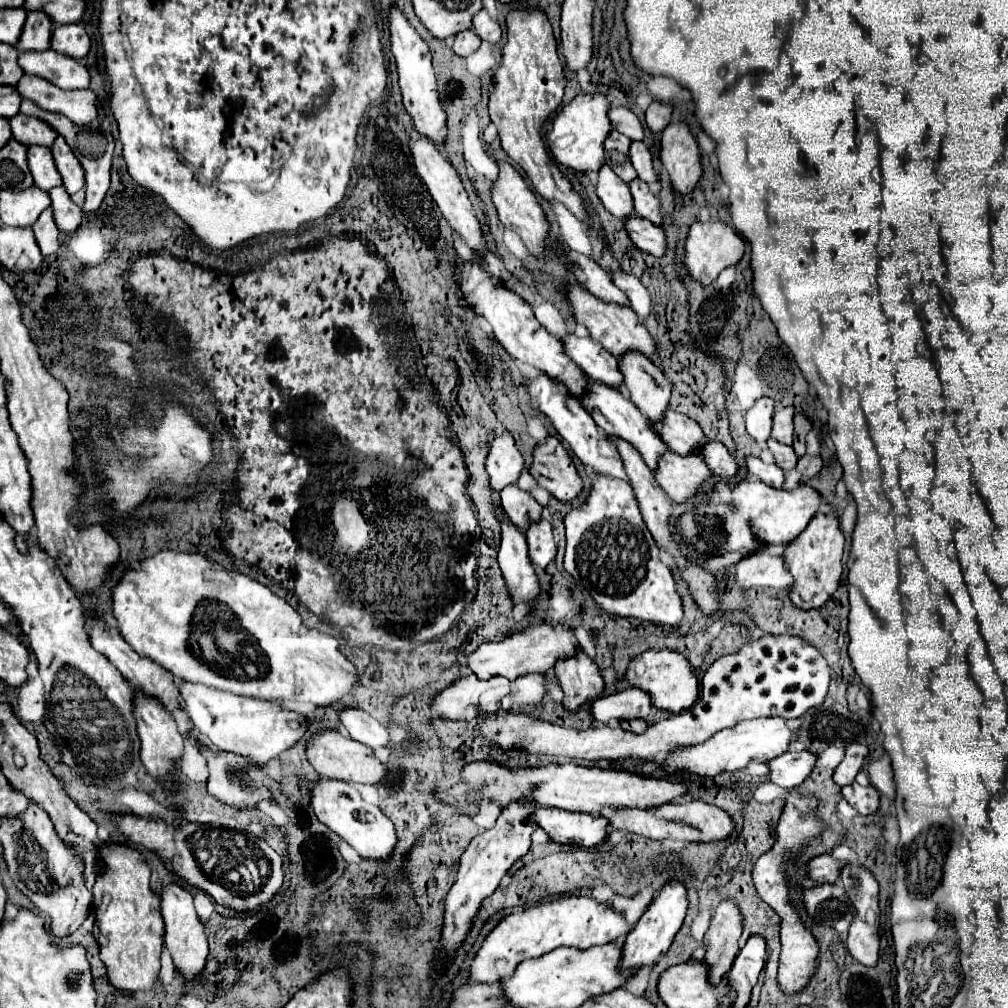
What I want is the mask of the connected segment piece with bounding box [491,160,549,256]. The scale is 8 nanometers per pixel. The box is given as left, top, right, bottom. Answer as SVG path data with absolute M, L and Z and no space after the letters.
M497 160L499 166L499 174L497 180L491 184L491 196L493 196L493 204L497 208L499 220L505 224L505 228L517 232L521 236L521 240L525 242L525 246L533 252L533 254L541 254L543 246L545 246L545 236L549 232L549 224L545 220L545 214L533 194L533 190L529 190L529 186L525 184L523 176L509 164L503 160Z

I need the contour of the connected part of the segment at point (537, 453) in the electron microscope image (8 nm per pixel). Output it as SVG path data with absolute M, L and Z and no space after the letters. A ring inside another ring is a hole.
M549 436L537 444L537 448L533 450L529 474L541 488L549 490L559 500L571 500L583 488L571 456L555 436Z

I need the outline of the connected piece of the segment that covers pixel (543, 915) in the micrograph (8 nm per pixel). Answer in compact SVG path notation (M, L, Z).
M565 896L561 900L543 902L533 906L525 912L507 914L483 940L481 948L477 950L471 966L469 966L469 980L477 984L495 984L501 978L509 976L515 966L525 958L543 956L559 946L573 946L573 948L589 948L613 942L619 934L627 934L629 926L625 924L623 916L613 908L595 902L593 898L585 896Z

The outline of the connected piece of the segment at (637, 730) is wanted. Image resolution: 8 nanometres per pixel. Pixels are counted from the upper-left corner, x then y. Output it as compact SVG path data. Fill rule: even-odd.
M623 720L621 722L621 728L623 730L629 730L629 732L633 732L633 734L643 734L645 730L647 730L647 722L645 720Z

